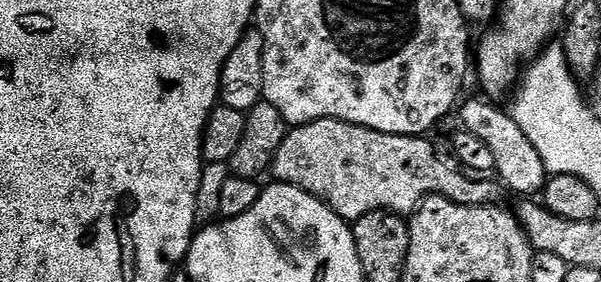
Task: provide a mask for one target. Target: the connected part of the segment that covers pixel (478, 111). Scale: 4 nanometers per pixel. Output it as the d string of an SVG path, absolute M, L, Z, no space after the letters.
M488 99L483 100L468 102L465 100L458 109L458 114L460 113L459 124L467 133L472 133L478 139L482 139L482 143L486 143L490 155L494 155L495 176L499 178L502 185L502 180L504 180L504 185L510 192L524 193L520 195L539 194L550 174L542 163L542 157L535 150L534 143L530 143L530 139L526 139L526 131L522 131L522 127L518 127L518 123L512 117L511 112L504 110L503 113L496 106L499 104Z

